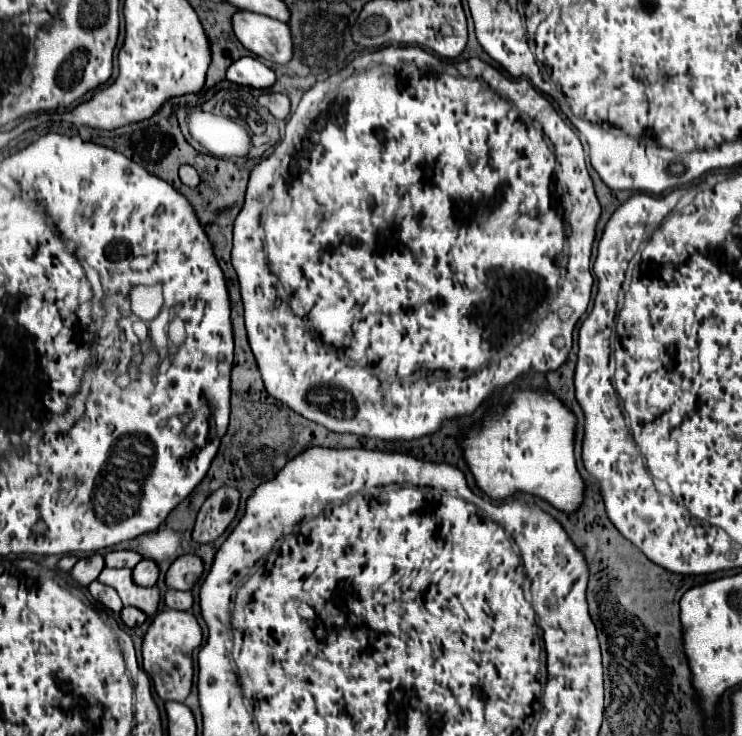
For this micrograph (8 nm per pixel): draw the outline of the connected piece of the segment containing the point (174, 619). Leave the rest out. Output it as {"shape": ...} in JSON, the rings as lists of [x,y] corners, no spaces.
{"shape":[[[161,610],[143,638],[143,668],[163,700],[185,702],[193,686],[193,650],[203,642],[199,620],[187,610]]]}

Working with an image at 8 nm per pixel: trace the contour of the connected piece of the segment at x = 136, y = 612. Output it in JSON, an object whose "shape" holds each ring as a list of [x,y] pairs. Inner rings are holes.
{"shape":[[[123,608],[121,610],[121,618],[123,618],[123,622],[129,626],[129,628],[133,628],[133,626],[139,626],[139,624],[143,624],[145,622],[145,614],[143,614],[143,610],[139,610],[139,608]]]}

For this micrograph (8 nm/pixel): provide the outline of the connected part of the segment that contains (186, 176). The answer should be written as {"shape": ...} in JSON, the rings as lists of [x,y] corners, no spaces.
{"shape":[[[181,166],[179,168],[179,178],[185,186],[191,186],[191,188],[195,188],[199,184],[199,174],[193,166]]]}

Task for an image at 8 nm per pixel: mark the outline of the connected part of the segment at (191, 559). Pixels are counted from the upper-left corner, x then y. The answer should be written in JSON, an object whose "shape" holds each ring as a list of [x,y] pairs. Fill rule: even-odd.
{"shape":[[[185,554],[171,564],[165,582],[169,588],[175,590],[191,590],[199,582],[201,574],[203,574],[203,560],[195,554]]]}

